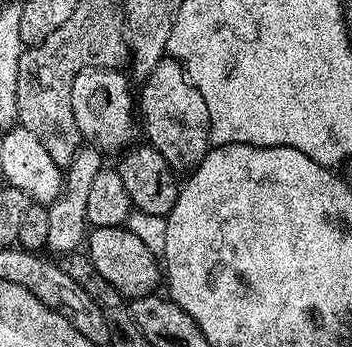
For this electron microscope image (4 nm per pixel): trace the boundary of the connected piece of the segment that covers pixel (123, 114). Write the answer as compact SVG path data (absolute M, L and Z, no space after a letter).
M89 68L76 75L75 82L72 83L71 108L75 115L75 124L79 127L82 139L93 143L98 149L107 150L126 149L133 141L133 124L135 128L135 118L131 116L131 110L135 108L135 98L131 96L129 84L122 75L123 72L114 69Z

